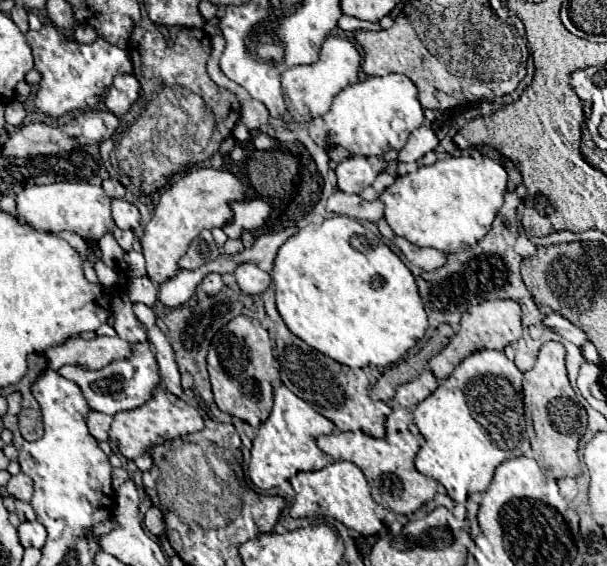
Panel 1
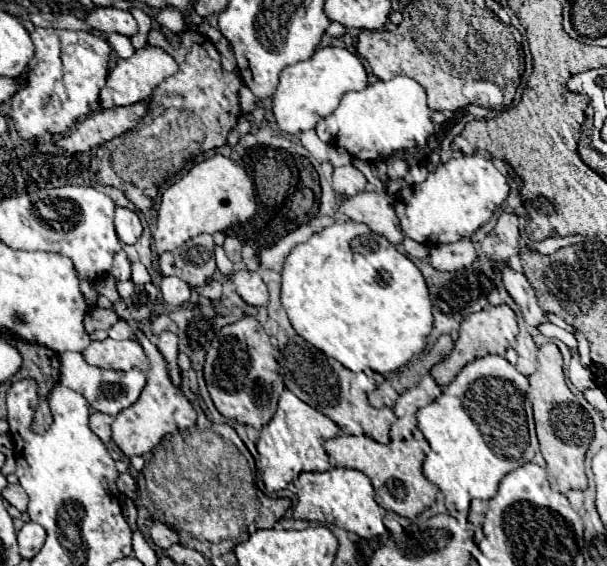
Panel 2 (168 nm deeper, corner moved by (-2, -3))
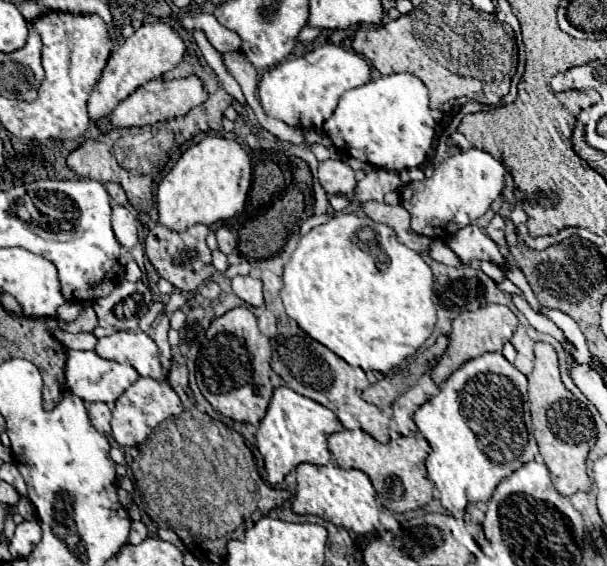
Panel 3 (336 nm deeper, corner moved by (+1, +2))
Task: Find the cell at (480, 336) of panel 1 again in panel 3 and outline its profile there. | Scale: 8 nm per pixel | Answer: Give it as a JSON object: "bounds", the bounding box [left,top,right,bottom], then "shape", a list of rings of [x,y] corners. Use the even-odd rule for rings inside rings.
{"bounds":[430,304,516,384],"shape":[[[488,304],[484,308],[478,308],[476,312],[464,312],[454,320],[454,330],[450,336],[448,350],[444,352],[442,360],[432,368],[430,376],[436,384],[442,384],[456,368],[460,368],[464,362],[484,354],[484,352],[502,352],[502,346],[516,330],[516,316],[514,312],[504,304]]]}

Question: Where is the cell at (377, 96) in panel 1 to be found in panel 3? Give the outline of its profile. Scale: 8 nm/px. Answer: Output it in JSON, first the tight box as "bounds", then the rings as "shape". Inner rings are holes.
{"bounds":[322,74,436,172],"shape":[[[390,74],[348,90],[322,130],[340,154],[354,156],[376,168],[400,172],[420,166],[426,160],[432,148],[436,122],[430,114],[428,88],[424,82],[412,74]]]}

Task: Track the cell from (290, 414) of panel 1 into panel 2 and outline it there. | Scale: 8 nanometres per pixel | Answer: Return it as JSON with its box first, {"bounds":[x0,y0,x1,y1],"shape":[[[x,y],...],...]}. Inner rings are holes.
{"bounds":[257,389,341,493],"shape":[[[285,389],[279,397],[279,405],[273,419],[261,429],[257,441],[265,489],[269,493],[281,491],[303,471],[327,471],[331,463],[329,463],[329,455],[323,449],[323,443],[331,437],[337,437],[339,431],[341,429],[329,417],[309,407],[299,397],[295,397],[289,389]]]}

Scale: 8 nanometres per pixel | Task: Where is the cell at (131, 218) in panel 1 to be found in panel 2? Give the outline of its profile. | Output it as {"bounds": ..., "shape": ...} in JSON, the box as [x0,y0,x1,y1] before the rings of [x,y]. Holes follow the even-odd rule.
{"bounds":[115,207,143,245],"shape":[[[115,207],[115,231],[123,243],[133,245],[143,231],[137,213],[129,211],[127,207]]]}

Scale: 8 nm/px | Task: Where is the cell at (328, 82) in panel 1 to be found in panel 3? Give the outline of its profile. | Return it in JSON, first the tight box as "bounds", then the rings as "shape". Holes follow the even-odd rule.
{"bounds":[258,44,370,130],"shape":[[[324,44],[300,58],[290,58],[266,70],[258,84],[260,104],[266,116],[286,122],[302,130],[320,130],[322,124],[334,114],[340,96],[356,86],[370,82],[370,66],[366,60],[334,44]]]}

